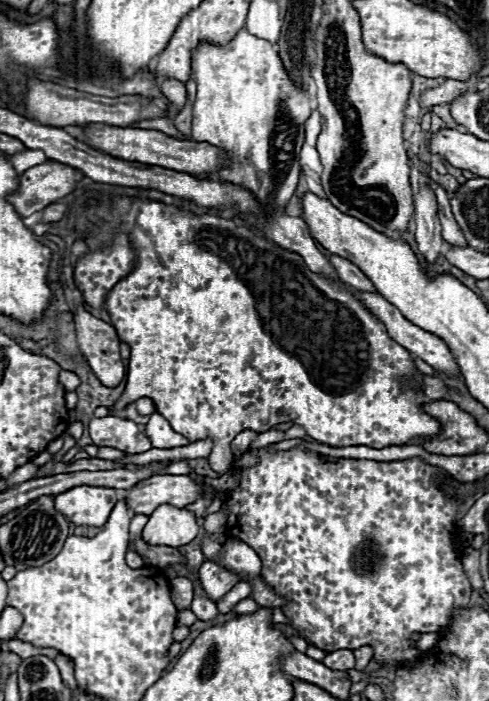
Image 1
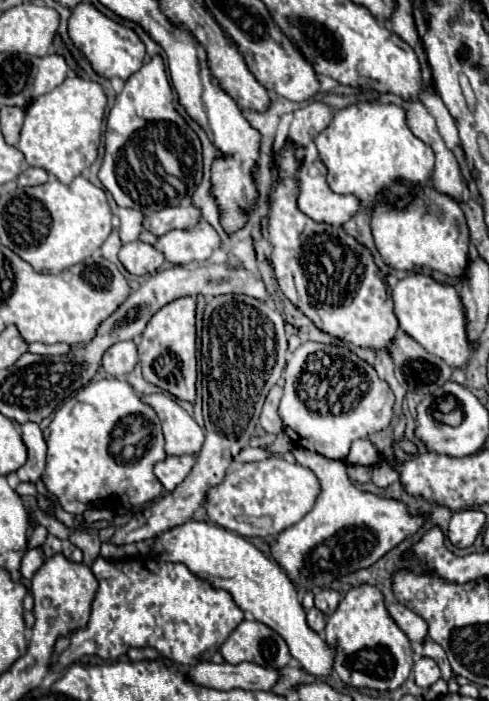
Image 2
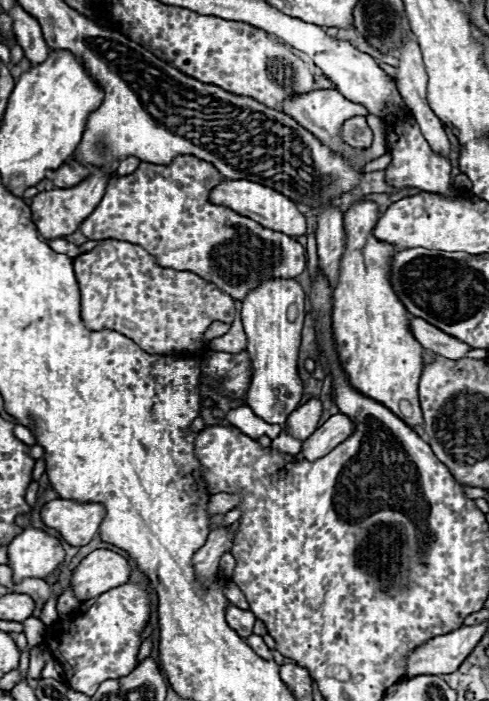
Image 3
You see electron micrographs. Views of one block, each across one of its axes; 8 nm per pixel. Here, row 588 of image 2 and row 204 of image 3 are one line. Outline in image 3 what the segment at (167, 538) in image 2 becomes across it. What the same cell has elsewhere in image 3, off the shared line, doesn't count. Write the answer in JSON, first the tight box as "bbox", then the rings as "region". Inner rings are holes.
{"bbox":[210,180,306,238],"region":[[[224,180],[222,184],[218,184],[212,190],[210,200],[214,204],[224,204],[224,206],[232,208],[234,212],[238,212],[246,218],[252,218],[254,222],[262,224],[264,228],[282,232],[286,236],[298,238],[298,236],[306,234],[306,218],[298,212],[296,204],[290,198],[276,192],[274,188],[268,188],[268,186],[262,186],[262,184],[256,184],[256,182],[248,182],[248,180]]]}

